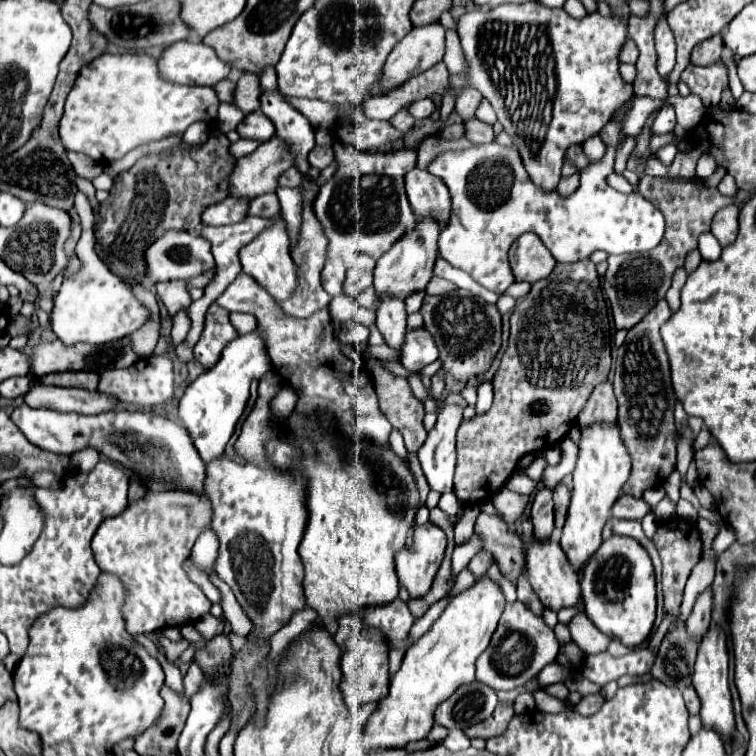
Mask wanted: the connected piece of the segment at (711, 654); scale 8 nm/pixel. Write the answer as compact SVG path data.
M709 628L701 642L699 642L699 654L695 662L695 674L693 674L693 686L701 698L701 720L703 728L711 728L719 732L725 740L731 740L735 734L735 720L733 720L733 706L731 706L731 694L727 684L727 668L729 668L729 648L727 648L727 634L723 628Z

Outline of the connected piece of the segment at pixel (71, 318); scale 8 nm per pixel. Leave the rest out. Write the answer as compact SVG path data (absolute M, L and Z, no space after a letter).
M77 192L75 196L75 210L81 218L81 228L83 228L75 250L83 262L83 268L61 284L55 296L55 308L51 312L51 326L57 338L65 344L115 342L127 334L133 334L147 320L149 312L143 304L137 302L131 288L119 278L115 278L115 274L111 274L107 266L97 258L95 244L93 244L93 210L89 198L83 192Z

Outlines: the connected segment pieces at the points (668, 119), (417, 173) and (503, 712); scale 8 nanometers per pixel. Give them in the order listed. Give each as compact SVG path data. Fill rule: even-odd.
M665 104L659 112L657 112L657 118L653 122L653 132L655 134L667 134L675 128L675 110L673 106Z
M413 168L405 174L405 190L407 198L411 202L413 214L435 214L439 222L447 222L449 210L451 210L451 200L449 200L449 190L445 182L439 176L433 176L427 170Z
M499 702L499 706L495 708L495 714L491 714L491 718L487 718L487 722L481 722L479 726L471 726L471 730L465 730L465 734L469 738L491 738L497 734L503 734L503 730L507 730L511 718L513 718L513 702Z

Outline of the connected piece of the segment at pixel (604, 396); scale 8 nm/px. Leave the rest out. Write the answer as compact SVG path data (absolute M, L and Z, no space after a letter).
M603 382L595 388L595 394L591 394L591 402L587 402L587 410L583 410L583 414L579 414L577 418L579 428L591 426L593 422L617 422L617 398L609 382Z

